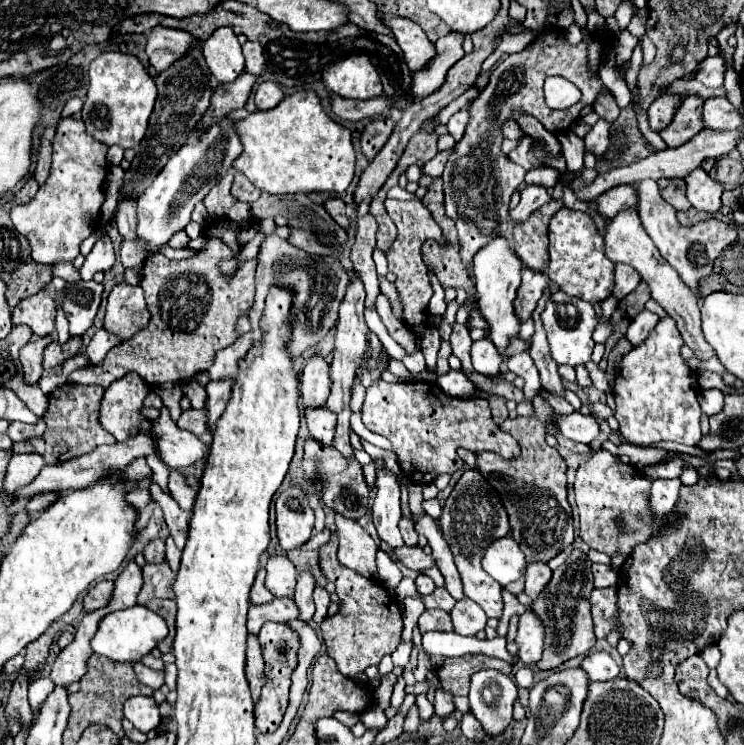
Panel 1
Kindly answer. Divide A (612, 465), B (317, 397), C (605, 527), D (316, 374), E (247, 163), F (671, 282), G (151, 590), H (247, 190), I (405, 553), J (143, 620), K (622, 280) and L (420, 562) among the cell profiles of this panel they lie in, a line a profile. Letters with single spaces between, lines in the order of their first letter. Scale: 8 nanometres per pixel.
A C
B D
E
F
G
H
I L
J
K

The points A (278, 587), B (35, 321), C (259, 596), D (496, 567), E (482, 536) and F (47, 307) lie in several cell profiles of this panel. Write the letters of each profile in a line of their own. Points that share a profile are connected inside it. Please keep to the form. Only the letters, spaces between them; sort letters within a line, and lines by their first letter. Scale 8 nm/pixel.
A
B F
C
D
E

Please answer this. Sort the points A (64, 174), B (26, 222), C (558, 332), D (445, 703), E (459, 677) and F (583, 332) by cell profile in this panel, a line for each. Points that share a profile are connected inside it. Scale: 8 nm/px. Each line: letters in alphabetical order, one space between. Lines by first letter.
A B
C F
D
E

